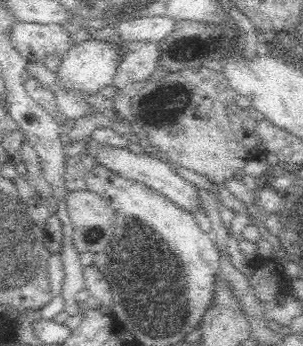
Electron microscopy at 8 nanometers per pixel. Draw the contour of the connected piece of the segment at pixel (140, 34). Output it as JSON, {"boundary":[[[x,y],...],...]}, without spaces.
{"boundary":[[[166,16],[134,18],[122,21],[116,28],[115,37],[126,41],[149,41],[162,43],[174,30],[179,22]]]}

